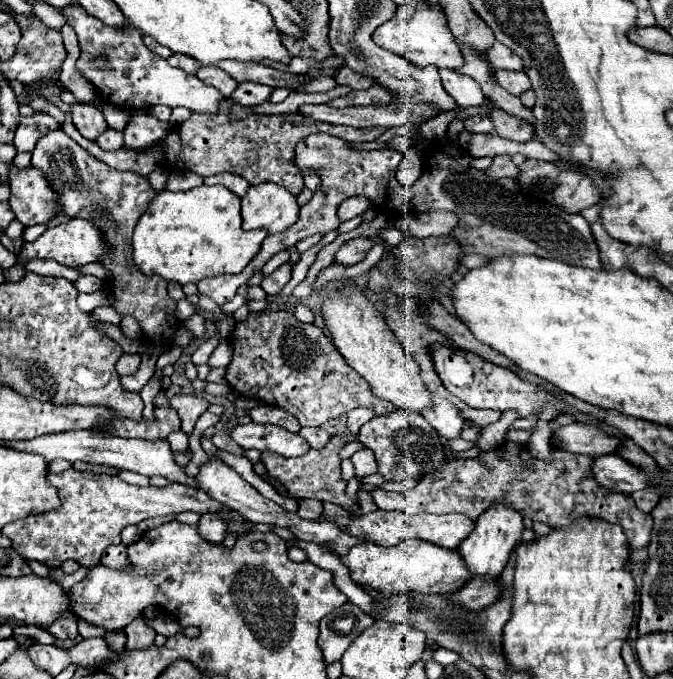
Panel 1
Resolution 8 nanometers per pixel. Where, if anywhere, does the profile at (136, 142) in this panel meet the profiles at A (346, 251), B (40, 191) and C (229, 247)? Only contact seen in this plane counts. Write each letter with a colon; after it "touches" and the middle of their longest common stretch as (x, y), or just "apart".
A: apart
B: apart
C: apart

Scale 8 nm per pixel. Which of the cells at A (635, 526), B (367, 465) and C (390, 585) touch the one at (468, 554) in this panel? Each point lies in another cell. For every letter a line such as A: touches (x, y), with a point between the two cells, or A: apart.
A: touches (503, 503)
B: apart
C: touches (464, 562)

